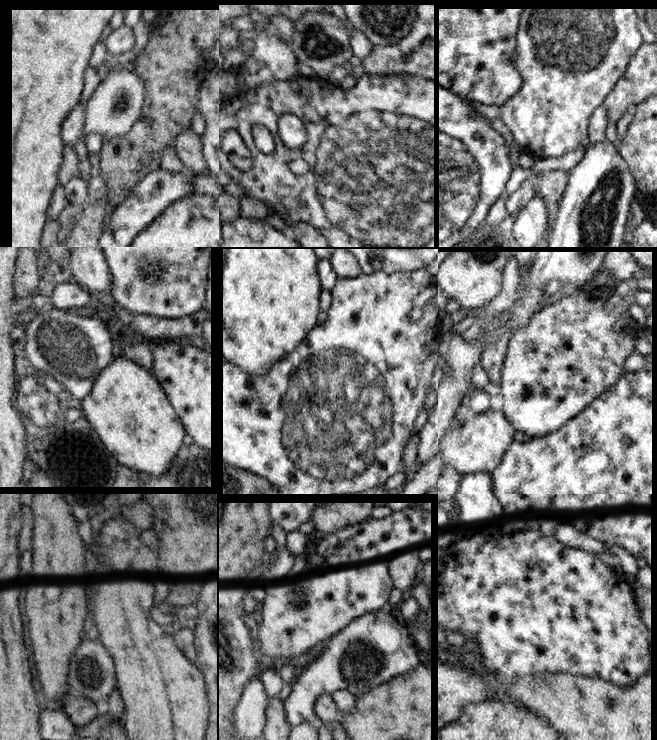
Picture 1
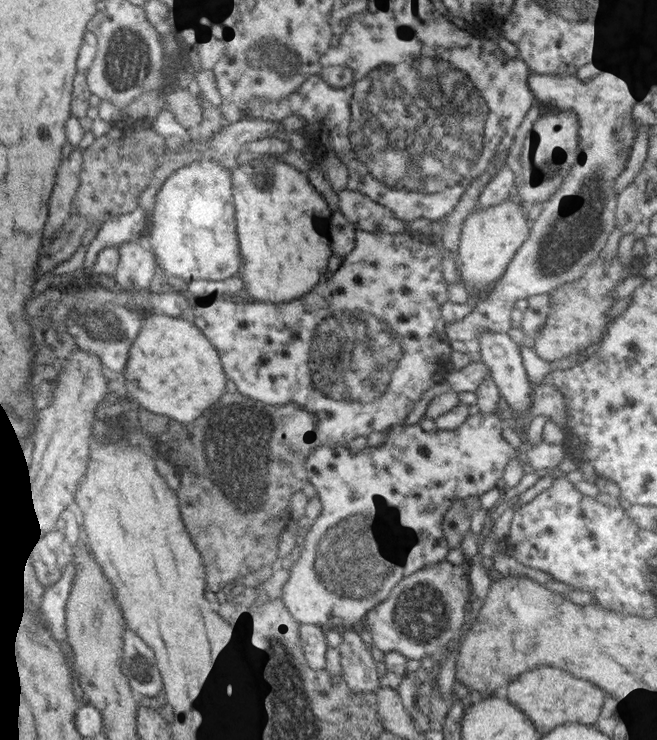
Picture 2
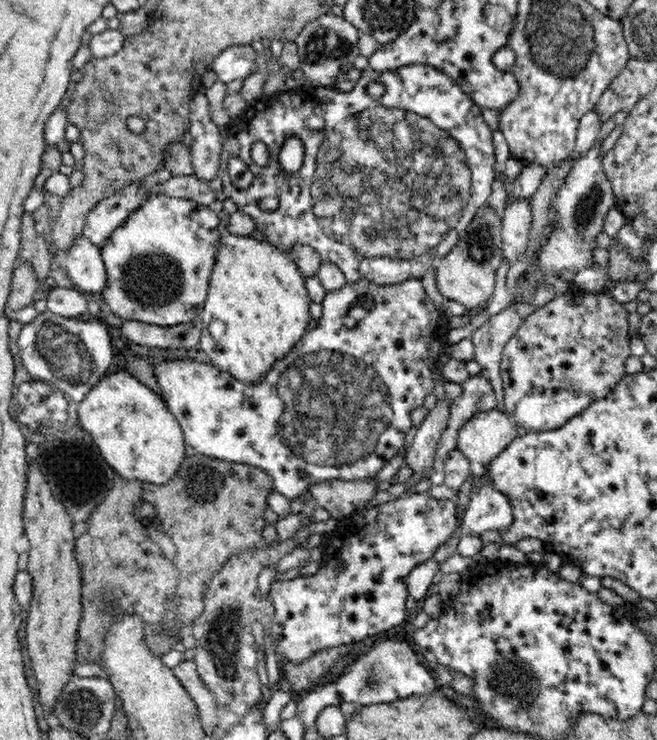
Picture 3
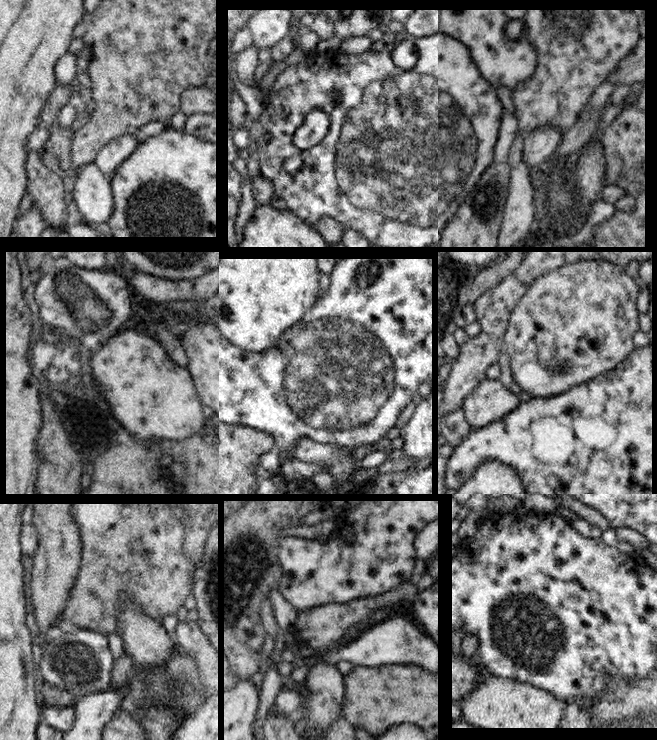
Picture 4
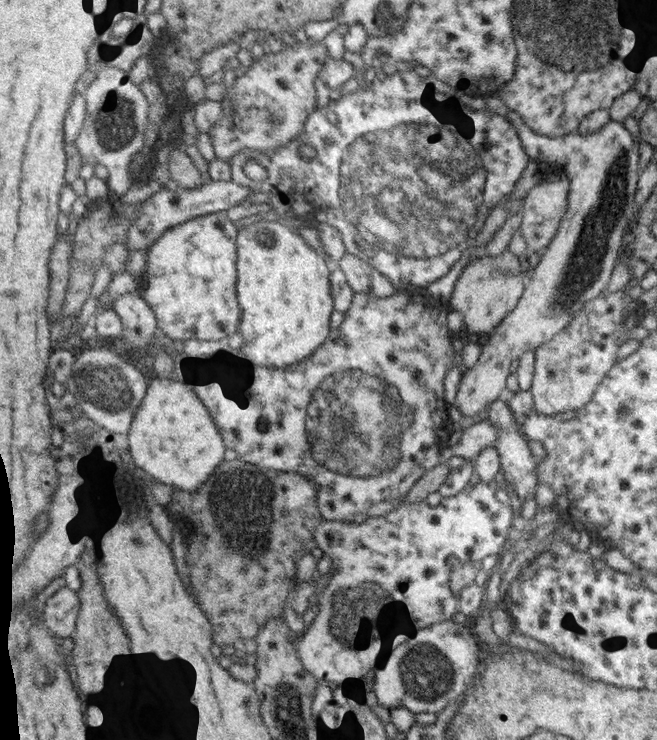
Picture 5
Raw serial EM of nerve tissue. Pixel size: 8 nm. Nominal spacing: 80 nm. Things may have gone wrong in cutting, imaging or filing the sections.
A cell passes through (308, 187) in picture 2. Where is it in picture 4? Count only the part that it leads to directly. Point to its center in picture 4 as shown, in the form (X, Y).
(268, 279)

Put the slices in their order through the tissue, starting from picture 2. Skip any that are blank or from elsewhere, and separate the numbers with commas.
2, 5, 1, 3, 4

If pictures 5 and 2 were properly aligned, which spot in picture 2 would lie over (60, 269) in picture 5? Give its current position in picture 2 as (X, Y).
(59, 207)

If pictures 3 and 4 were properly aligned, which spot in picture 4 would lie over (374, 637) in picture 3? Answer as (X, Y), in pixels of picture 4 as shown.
(380, 599)

